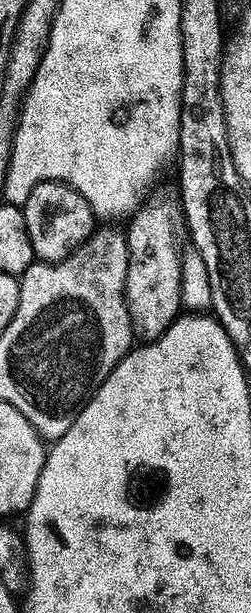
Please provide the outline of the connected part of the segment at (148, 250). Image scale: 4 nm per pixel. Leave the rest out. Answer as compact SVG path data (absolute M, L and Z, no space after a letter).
M141 206L132 213L130 223L126 228L128 242L128 265L124 278L124 302L130 316L130 326L133 337L137 341L147 342L157 340L162 333L181 315L180 302L180 261L176 252L176 230L172 226L172 216L164 208L148 208Z

